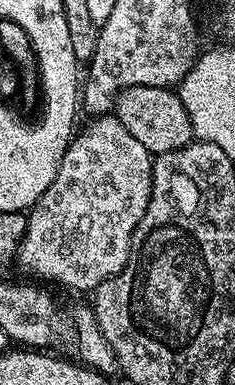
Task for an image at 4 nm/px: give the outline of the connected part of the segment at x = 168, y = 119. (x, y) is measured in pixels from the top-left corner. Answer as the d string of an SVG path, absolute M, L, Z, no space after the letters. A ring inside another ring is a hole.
M148 84L129 86L115 97L113 114L121 122L121 126L125 126L125 130L129 130L129 134L133 134L133 138L137 138L141 146L145 146L145 150L151 153L152 157L181 150L192 143L195 135L178 91L170 87L158 88Z

